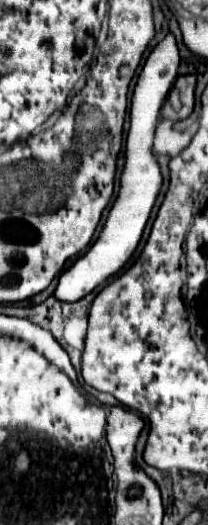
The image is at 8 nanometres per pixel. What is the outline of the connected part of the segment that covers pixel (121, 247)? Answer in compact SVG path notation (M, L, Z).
M167 33L167 37L151 49L151 53L137 77L137 83L135 83L135 91L131 97L131 121L129 121L129 131L127 131L127 141L125 141L125 165L123 165L123 173L121 173L121 185L119 185L117 199L107 215L107 221L105 221L97 241L69 269L65 269L61 273L57 289L55 289L55 297L59 301L83 299L99 283L103 283L107 277L115 275L129 261L133 251L137 249L139 239L145 229L145 223L151 215L151 209L155 205L155 199L157 199L161 183L163 183L159 163L153 155L153 135L155 135L155 127L159 123L159 111L163 107L163 99L167 97L167 93L171 91L171 87L177 79L177 67L179 67L177 43L175 43L175 37L171 33Z

